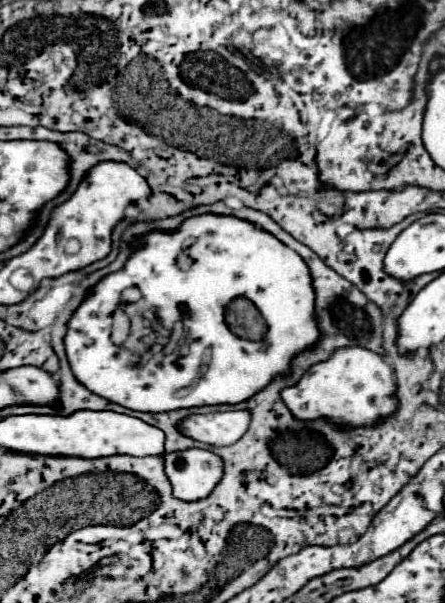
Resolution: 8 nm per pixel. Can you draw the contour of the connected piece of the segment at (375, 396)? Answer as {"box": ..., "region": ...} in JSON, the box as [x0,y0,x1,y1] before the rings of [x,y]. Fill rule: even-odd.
{"box":[281,345,397,425],"region":[[[355,345],[355,347],[341,347],[333,351],[327,361],[311,365],[297,385],[285,387],[281,391],[281,399],[297,419],[325,417],[329,421],[337,421],[337,425],[375,425],[377,421],[381,421],[381,417],[387,417],[389,413],[393,413],[393,409],[397,409],[395,391],[397,385],[391,365],[381,355]]]}

